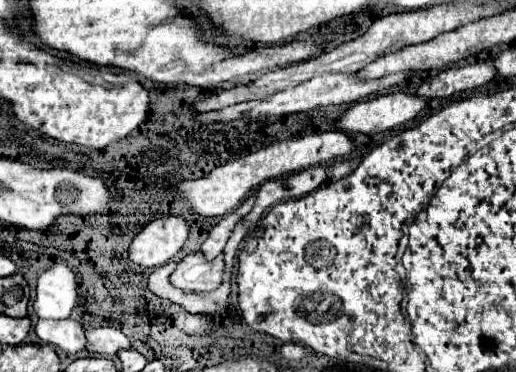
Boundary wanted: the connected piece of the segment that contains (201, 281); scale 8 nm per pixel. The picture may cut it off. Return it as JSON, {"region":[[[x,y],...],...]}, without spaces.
{"region":[[[201,251],[189,253],[173,271],[171,283],[179,289],[195,293],[213,291],[217,289],[217,285],[221,285],[223,269],[225,269],[223,255],[219,255],[213,261],[205,261],[205,255]]]}

